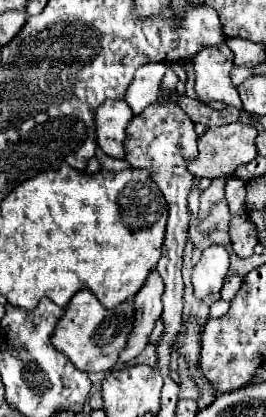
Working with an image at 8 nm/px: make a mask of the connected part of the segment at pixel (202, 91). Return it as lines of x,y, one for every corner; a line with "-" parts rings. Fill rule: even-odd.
208,46
206,50
200,50
194,58
196,68
196,94
202,102
224,102
228,106
242,108
240,96
236,92
236,86
230,82
230,70
234,66
234,54
232,50
222,46

